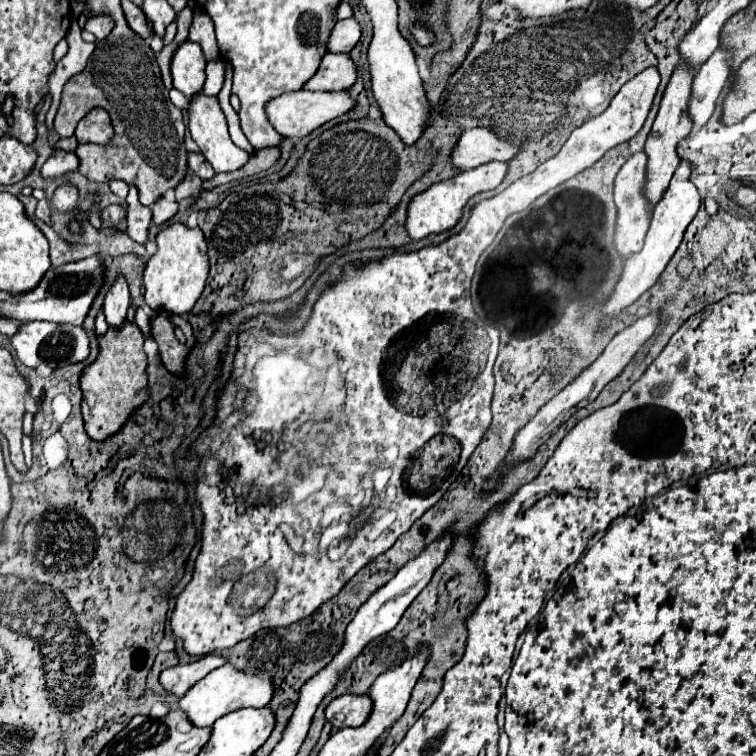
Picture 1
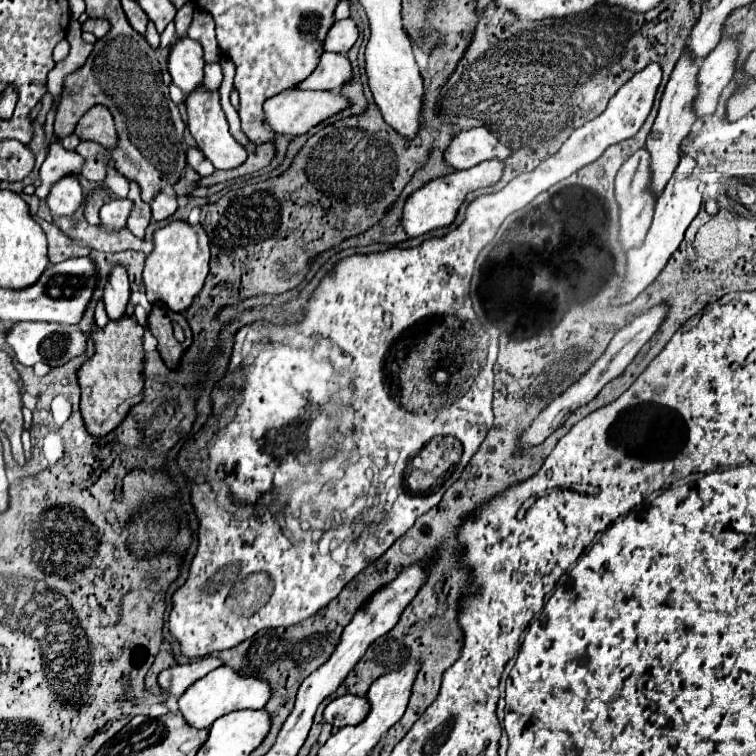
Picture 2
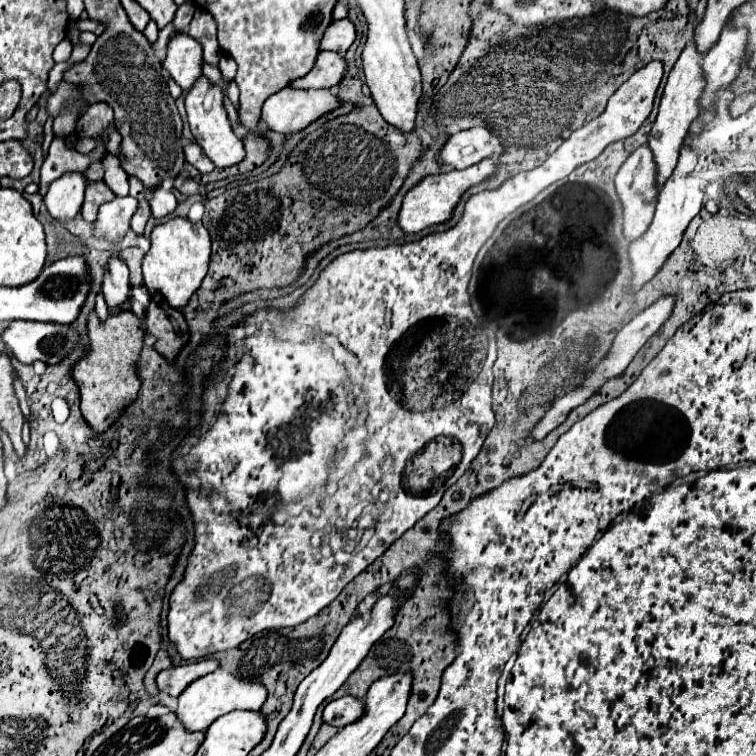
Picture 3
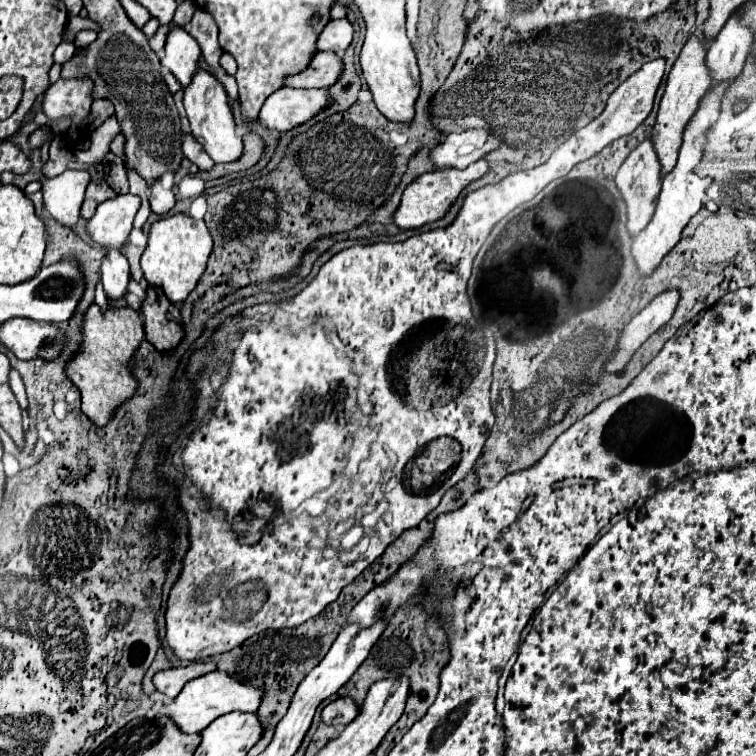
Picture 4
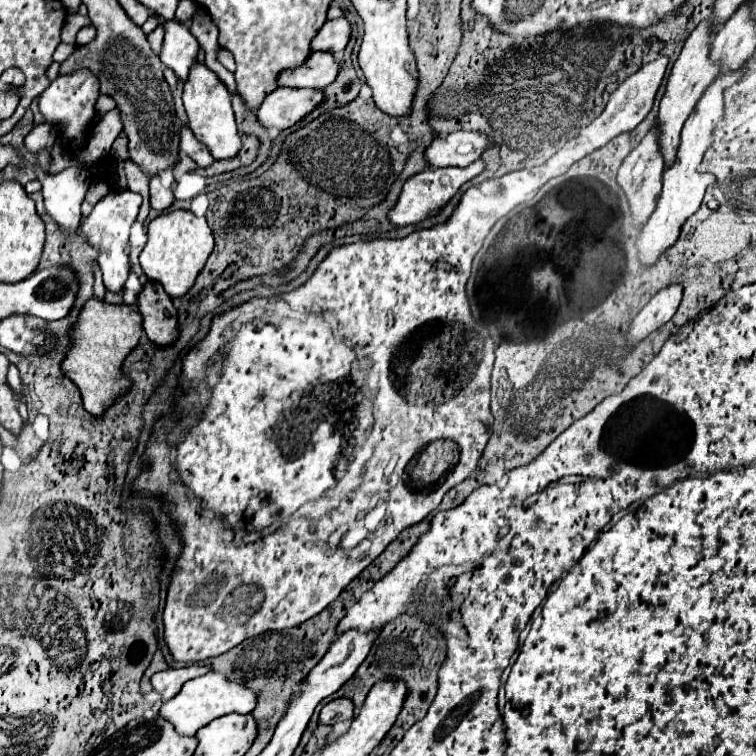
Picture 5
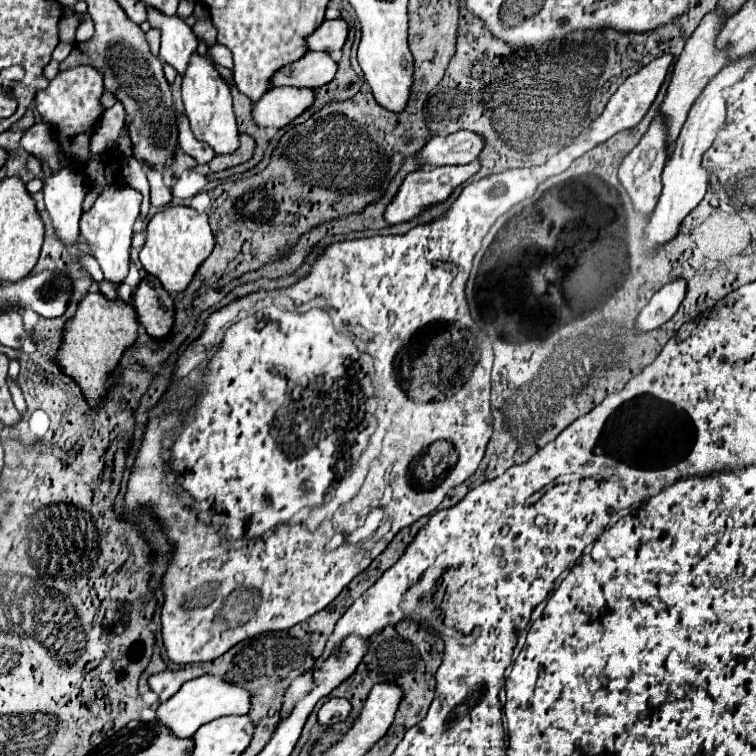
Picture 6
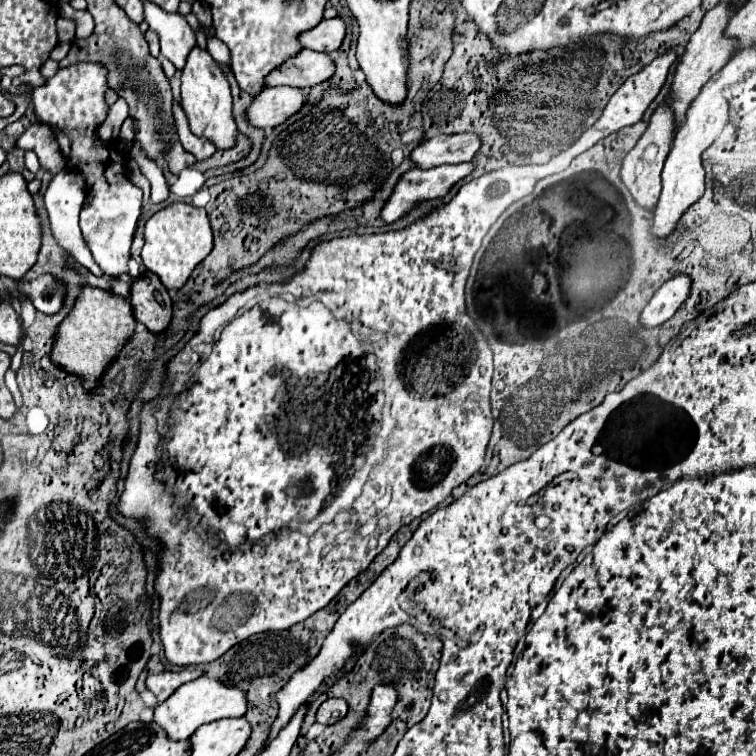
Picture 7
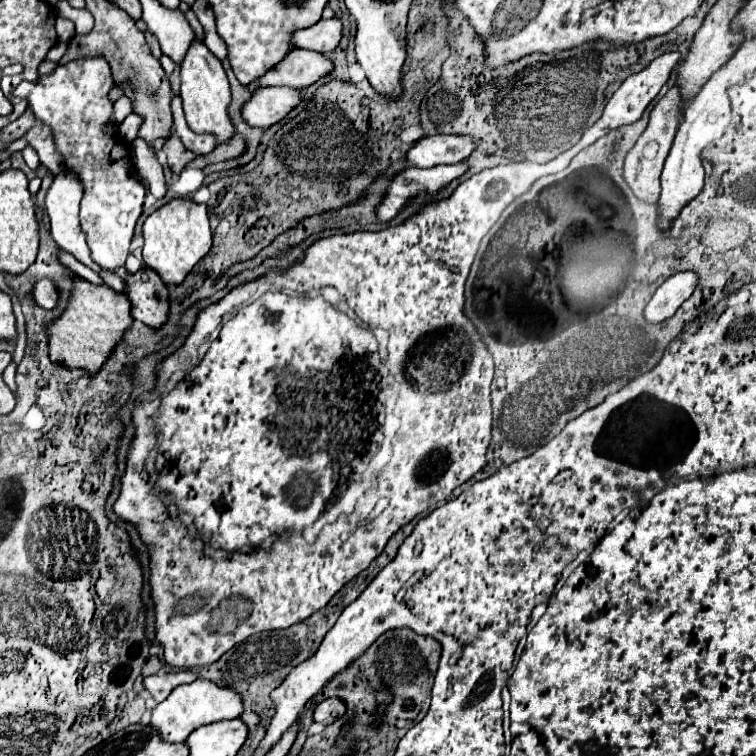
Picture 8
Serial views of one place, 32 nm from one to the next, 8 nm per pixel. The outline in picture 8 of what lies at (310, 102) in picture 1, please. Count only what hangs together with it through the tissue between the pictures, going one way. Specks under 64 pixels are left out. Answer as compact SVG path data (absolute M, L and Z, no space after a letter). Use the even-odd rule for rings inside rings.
M276 86L276 88L258 88L252 98L242 108L242 118L250 126L258 126L262 130L270 128L272 124L280 122L286 114L290 114L302 96L300 90L290 86Z

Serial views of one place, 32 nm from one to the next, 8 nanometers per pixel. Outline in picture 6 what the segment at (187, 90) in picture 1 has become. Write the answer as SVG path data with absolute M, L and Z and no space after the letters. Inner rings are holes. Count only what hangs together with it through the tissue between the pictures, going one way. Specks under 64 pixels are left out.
M148 8L148 20L154 28L162 30L162 46L160 58L170 64L180 76L184 76L188 68L188 60L198 48L198 40L192 28L178 16L164 16L162 12Z

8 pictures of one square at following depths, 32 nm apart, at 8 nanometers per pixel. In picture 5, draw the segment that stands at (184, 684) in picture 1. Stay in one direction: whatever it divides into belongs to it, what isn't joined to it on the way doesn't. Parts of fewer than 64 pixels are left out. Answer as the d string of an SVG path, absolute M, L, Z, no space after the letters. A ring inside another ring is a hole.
M190 664L190 666L184 666L184 668L168 668L168 670L162 670L162 672L152 676L152 686L154 686L156 692L162 694L164 700L170 700L180 692L184 682L198 678L198 676L210 672L210 670L212 668L206 666L206 664Z

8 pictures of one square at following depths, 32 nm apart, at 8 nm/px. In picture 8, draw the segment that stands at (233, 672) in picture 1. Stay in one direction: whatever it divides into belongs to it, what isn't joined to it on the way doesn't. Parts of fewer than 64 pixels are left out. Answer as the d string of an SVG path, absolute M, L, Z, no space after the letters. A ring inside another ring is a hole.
M198 678L198 680L190 682L190 684L184 684L184 686L176 688L176 692L172 692L164 702L160 702L152 710L150 724L154 728L158 728L160 736L166 742L184 742L190 736L190 732L194 732L196 728L200 728L204 724L238 718L244 712L242 706L244 706L244 702L240 700L240 694L236 690L222 688L212 680Z

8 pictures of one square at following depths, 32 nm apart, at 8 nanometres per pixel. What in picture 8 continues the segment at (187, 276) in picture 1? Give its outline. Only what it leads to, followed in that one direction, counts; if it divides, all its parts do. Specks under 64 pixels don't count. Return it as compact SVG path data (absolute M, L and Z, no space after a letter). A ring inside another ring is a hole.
M172 200L154 214L150 214L142 226L144 248L142 258L148 268L158 272L166 286L178 286L190 274L190 270L210 252L212 232L208 224L206 206L192 200Z

